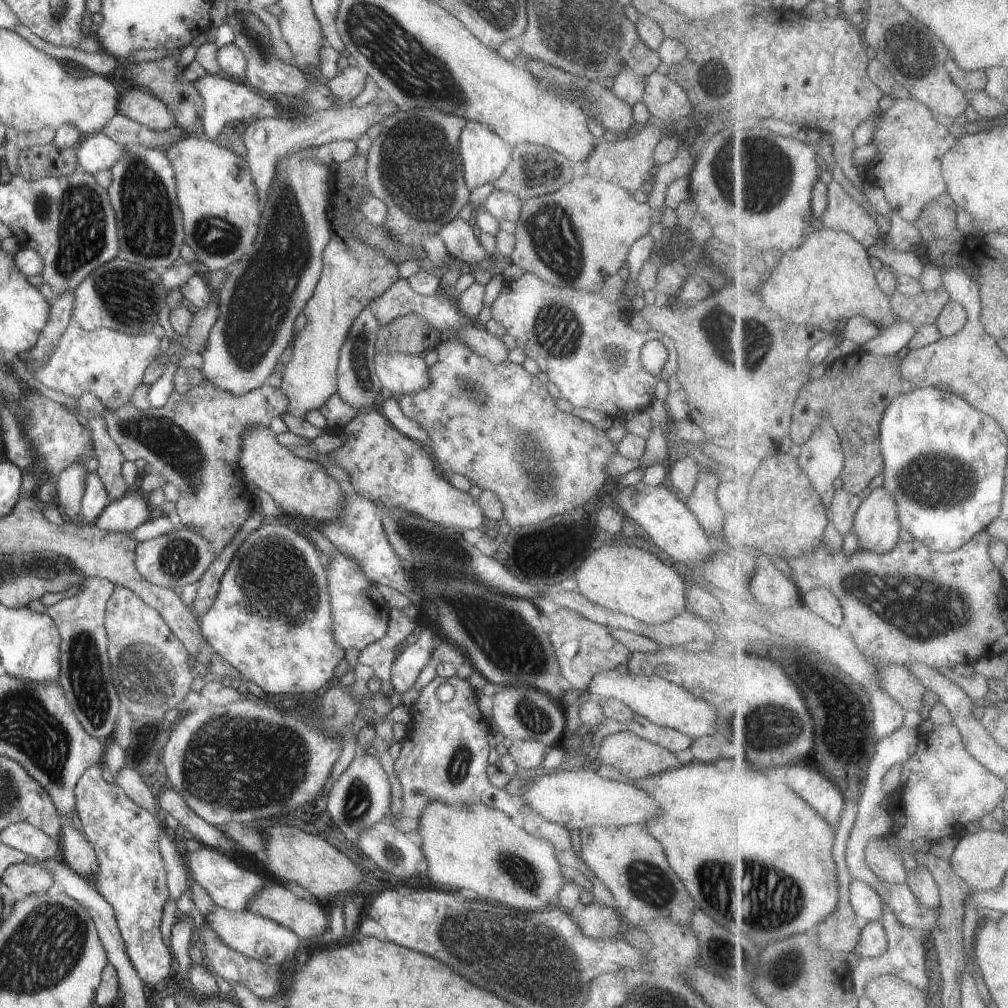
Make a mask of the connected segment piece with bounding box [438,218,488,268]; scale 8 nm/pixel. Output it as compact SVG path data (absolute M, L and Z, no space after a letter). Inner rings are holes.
M461 218L442 226L438 232L450 257L470 266L480 267L487 260L487 253L469 223Z

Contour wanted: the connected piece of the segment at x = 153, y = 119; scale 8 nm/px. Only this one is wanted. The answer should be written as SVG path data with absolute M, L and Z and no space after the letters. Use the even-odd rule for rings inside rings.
M132 86L126 96L120 96L117 112L152 130L168 130L176 125L172 112L162 101L139 87Z

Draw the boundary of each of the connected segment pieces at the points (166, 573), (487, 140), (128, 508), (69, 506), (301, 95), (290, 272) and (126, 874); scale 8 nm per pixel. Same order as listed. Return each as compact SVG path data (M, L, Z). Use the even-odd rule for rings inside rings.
M186 528L182 530L175 529L150 540L139 542L135 550L135 567L148 582L180 591L187 584L198 582L204 576L210 564L214 562L216 555L216 548L206 538L202 538L199 534Z
M466 122L460 132L458 152L466 188L471 191L500 178L512 160L512 147L479 122Z
M131 488L120 500L109 503L94 525L98 530L130 534L151 520L150 516L152 508L147 494Z
M81 460L74 462L72 466L65 468L56 477L57 495L55 503L58 504L66 520L74 523L80 508L82 508L82 495L84 494L84 484L89 470Z
M244 7L242 10L234 12L234 14L228 14L225 22L234 30L234 44L246 56L247 65L244 82L249 87L269 98L278 96L278 94L282 94L282 96L294 96L302 101L309 111L334 107L336 98L334 98L334 94L332 94L332 90L328 86L318 81L313 82L297 66L286 64L286 62L282 62L277 58L272 48L272 42L270 42L270 31L258 15L249 12Z
M305 148L290 154L280 162L276 178L270 186L266 206L262 204L262 224L256 236L254 254L248 260L235 262L227 270L226 280L220 288L220 314L210 329L205 349L201 352L204 362L201 373L217 389L240 397L264 385L283 352L291 346L296 333L297 318L306 310L316 283L322 274L323 250L331 238L330 217L326 216L330 198L330 167L312 156L312 149Z
M102 760L96 762L84 771L75 786L75 810L82 822L82 833L90 842L98 858L98 870L90 880L94 888L114 908L118 928L130 962L134 964L138 976L143 982L153 987L158 982L173 977L175 964L169 946L164 944L160 933L160 922L163 916L164 905L169 899L167 886L167 872L164 860L158 848L158 834L162 832L162 820L150 814L148 810L139 807L122 788L116 783L108 783L102 778Z

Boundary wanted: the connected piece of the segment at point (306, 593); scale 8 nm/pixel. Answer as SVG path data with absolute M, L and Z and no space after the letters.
M287 520L264 522L262 527L249 533L239 544L236 554L234 554L234 558L232 558L232 562L230 562L230 566L226 569L220 581L220 588L214 599L214 604L212 604L210 610L207 610L206 614L203 614L199 619L199 627L202 636L212 645L212 648L214 648L230 666L234 666L242 676L245 676L245 678L260 686L263 692L267 694L267 697L274 700L281 700L284 696L295 696L298 693L310 698L315 694L323 692L335 682L332 673L344 658L344 648L338 646L338 642L334 640L328 580L316 547L315 542L310 537Z

